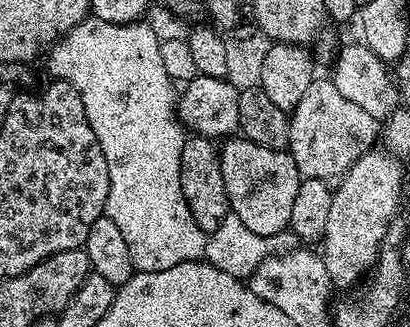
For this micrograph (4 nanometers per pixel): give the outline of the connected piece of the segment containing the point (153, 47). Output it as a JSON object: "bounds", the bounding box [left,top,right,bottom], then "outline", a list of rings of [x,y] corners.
{"bounds":[49,16,295,280],"outline":[[[87,16],[75,28],[60,35],[54,42],[49,54],[49,70],[57,80],[68,80],[81,94],[87,120],[103,148],[109,173],[109,195],[105,201],[105,214],[115,220],[127,248],[131,251],[134,271],[163,272],[163,268],[175,268],[175,264],[208,260],[220,270],[226,270],[231,276],[242,280],[259,268],[263,259],[281,251],[294,249],[295,239],[292,233],[279,233],[271,238],[264,238],[251,232],[232,212],[225,218],[219,236],[214,242],[208,242],[206,231],[201,230],[193,219],[191,208],[181,191],[179,180],[179,160],[181,149],[187,137],[187,131],[177,117],[178,95],[173,94],[175,82],[169,78],[163,68],[160,55],[162,39],[148,26],[148,21],[131,24],[107,24]]]}

